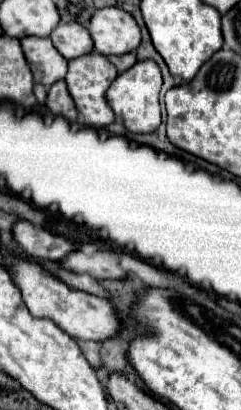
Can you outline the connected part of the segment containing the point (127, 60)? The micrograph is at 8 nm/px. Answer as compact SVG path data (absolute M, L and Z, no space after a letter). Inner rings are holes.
M131 52L131 54L121 54L121 56L111 56L109 60L115 64L115 68L117 68L119 72L125 72L127 68L131 68L131 66L137 62L137 58L135 58L133 52Z

